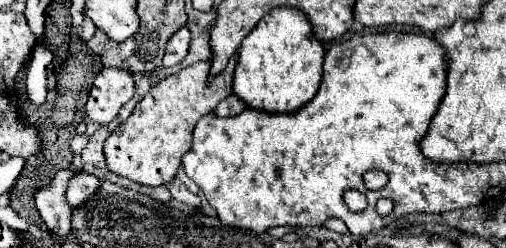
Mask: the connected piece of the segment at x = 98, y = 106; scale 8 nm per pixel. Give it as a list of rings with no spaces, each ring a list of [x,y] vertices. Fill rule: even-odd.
[[[102,69],[86,103],[86,117],[98,125],[110,123],[134,95],[134,79],[122,69]]]

